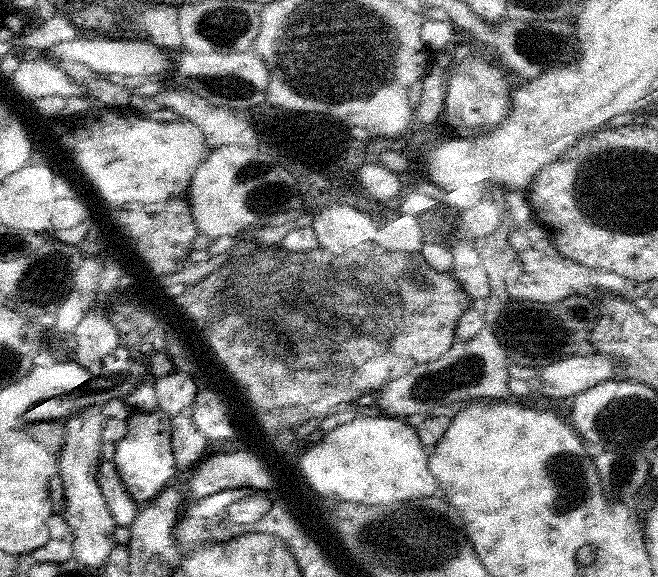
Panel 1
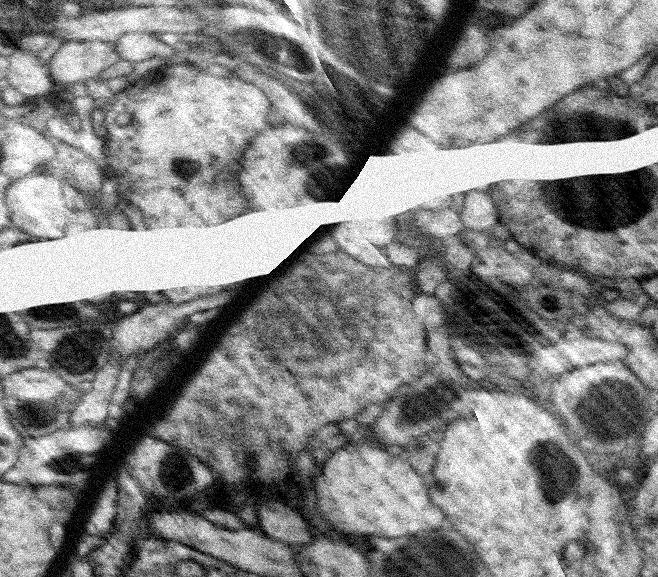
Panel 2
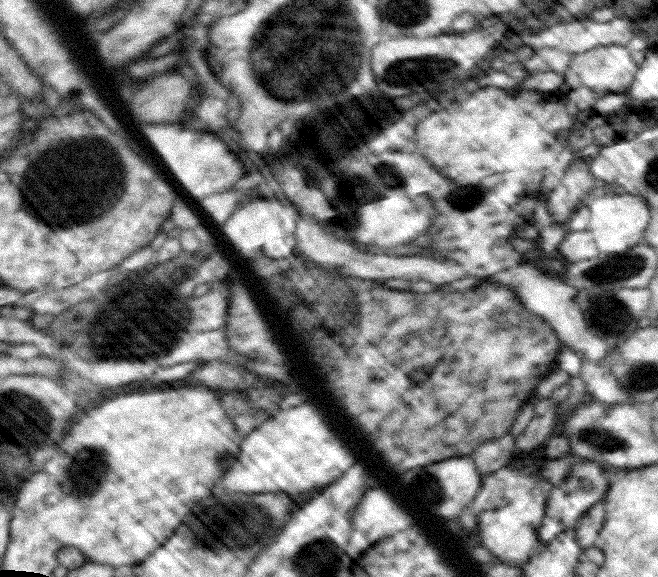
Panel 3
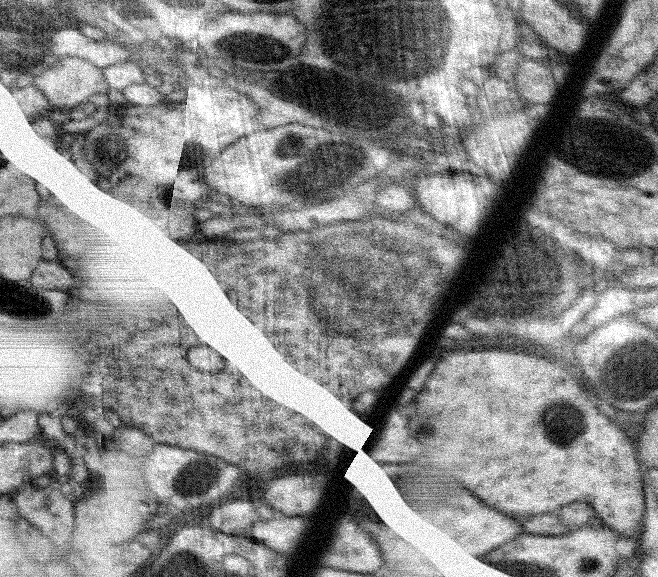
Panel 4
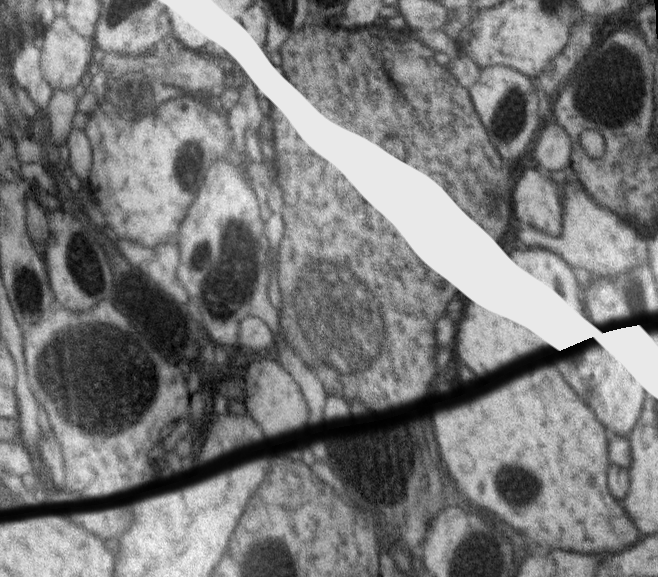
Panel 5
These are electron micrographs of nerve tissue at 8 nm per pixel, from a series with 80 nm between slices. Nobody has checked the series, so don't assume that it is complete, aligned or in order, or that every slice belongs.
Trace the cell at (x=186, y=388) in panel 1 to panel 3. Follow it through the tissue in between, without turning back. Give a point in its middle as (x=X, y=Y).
(x=492, y=456)

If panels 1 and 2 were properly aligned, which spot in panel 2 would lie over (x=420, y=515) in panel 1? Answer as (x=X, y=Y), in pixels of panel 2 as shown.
(x=431, y=542)

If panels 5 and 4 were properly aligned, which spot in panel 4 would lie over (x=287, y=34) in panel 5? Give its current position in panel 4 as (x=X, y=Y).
(x=56, y=313)

